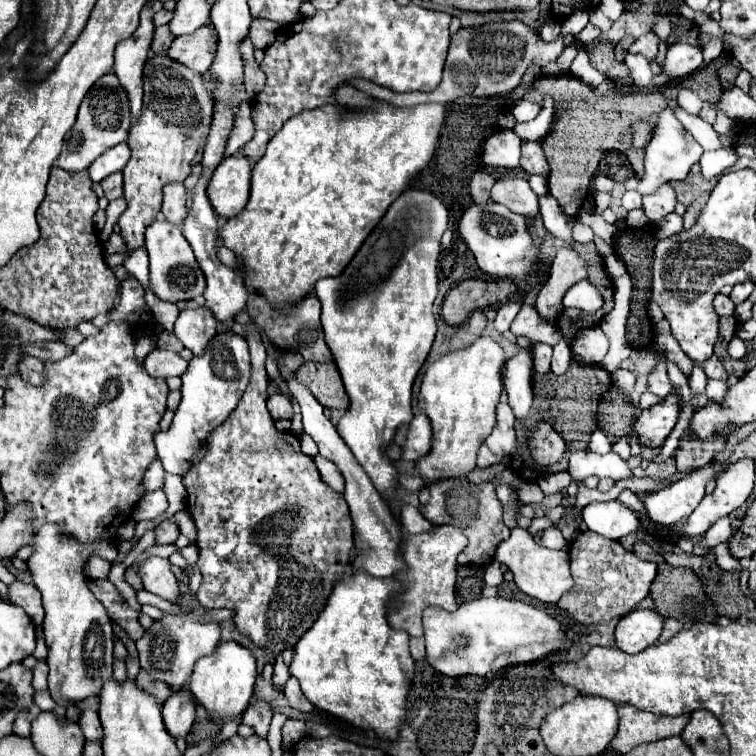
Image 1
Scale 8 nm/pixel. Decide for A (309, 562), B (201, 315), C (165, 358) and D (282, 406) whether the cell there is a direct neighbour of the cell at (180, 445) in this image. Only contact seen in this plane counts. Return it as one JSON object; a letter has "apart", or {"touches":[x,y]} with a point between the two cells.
{"A":{"touches":[243,392]},"B":{"touches":[207,345]},"C":{"touches":[185,370]},"D":"apart"}

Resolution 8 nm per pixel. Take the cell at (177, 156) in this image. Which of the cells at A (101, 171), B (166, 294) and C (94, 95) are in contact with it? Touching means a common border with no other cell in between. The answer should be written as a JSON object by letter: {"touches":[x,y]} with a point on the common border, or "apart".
{"A":{"touches":[130,155]},"B":{"touches":[147,227]},"C":{"touches":[128,132]}}

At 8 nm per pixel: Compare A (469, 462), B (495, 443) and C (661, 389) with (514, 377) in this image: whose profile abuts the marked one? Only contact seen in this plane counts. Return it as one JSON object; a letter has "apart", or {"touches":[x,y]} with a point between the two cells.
{"A":{"touches":[501,374]},"B":{"touches":[512,410]},"C":"apart"}

